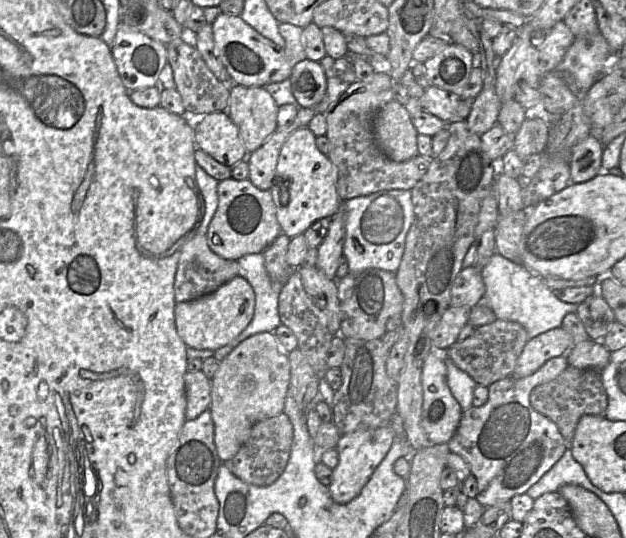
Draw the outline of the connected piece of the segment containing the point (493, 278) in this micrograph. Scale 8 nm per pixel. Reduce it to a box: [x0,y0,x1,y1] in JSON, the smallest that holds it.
[482,253,578,339]

